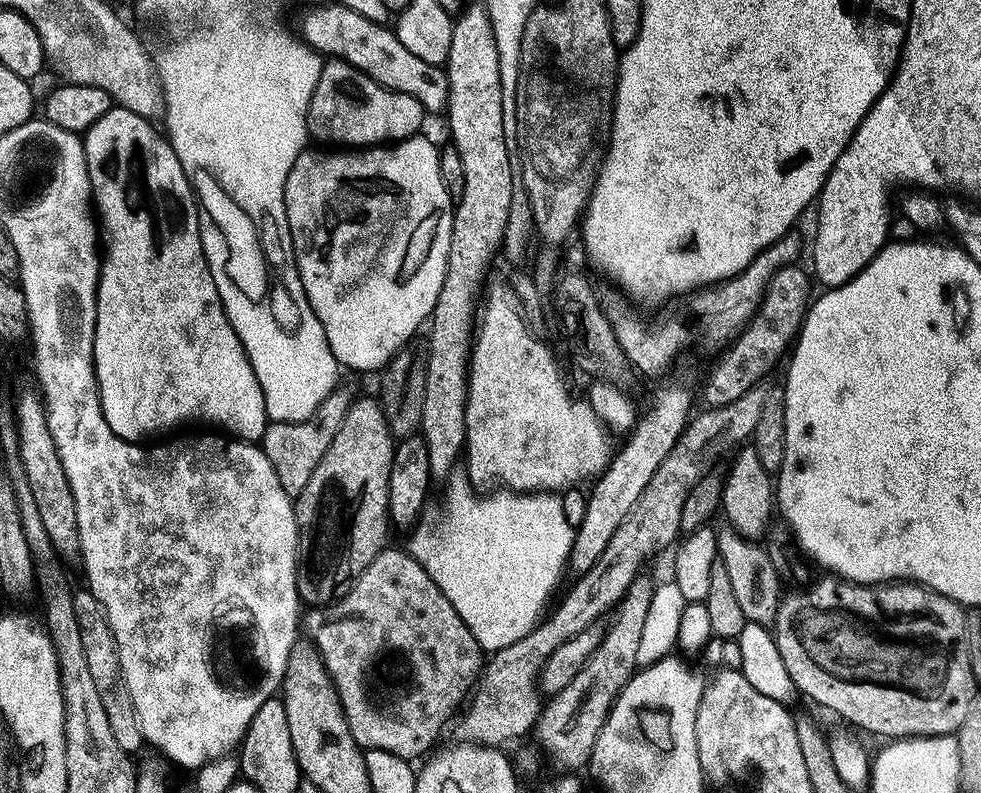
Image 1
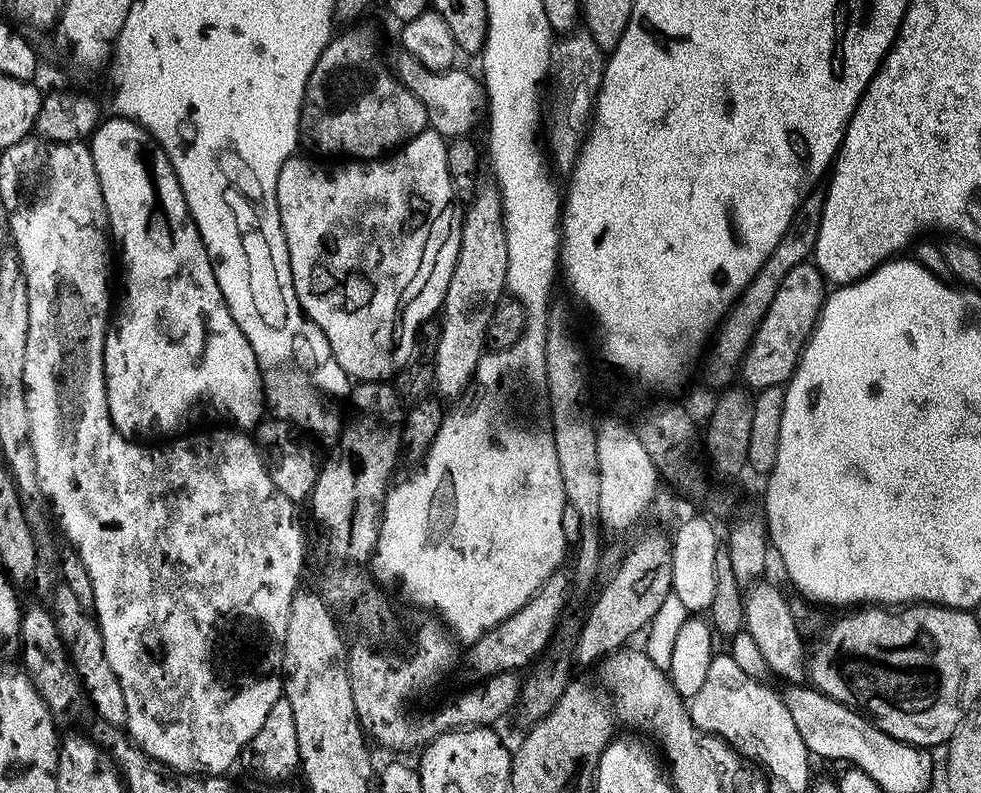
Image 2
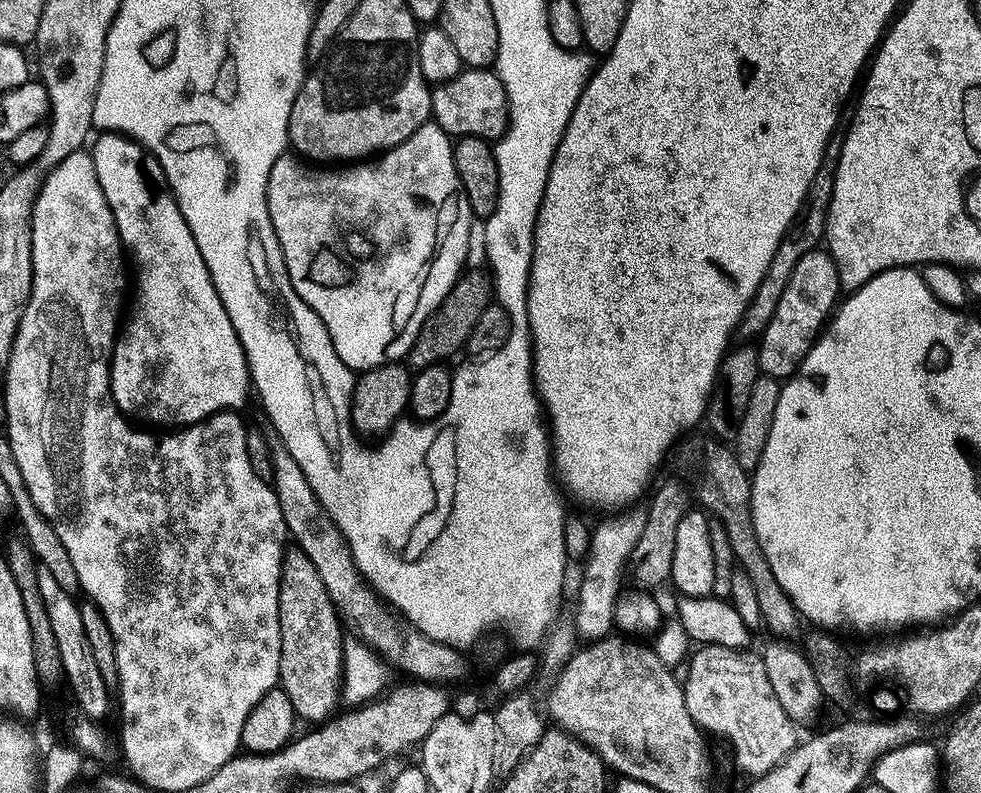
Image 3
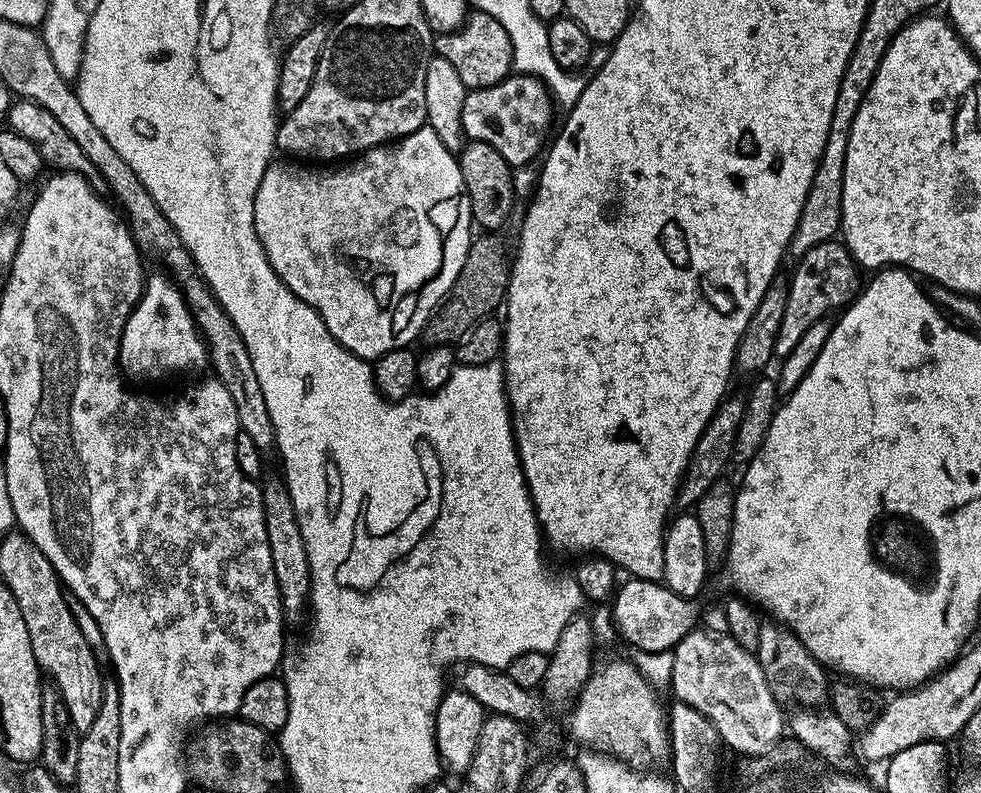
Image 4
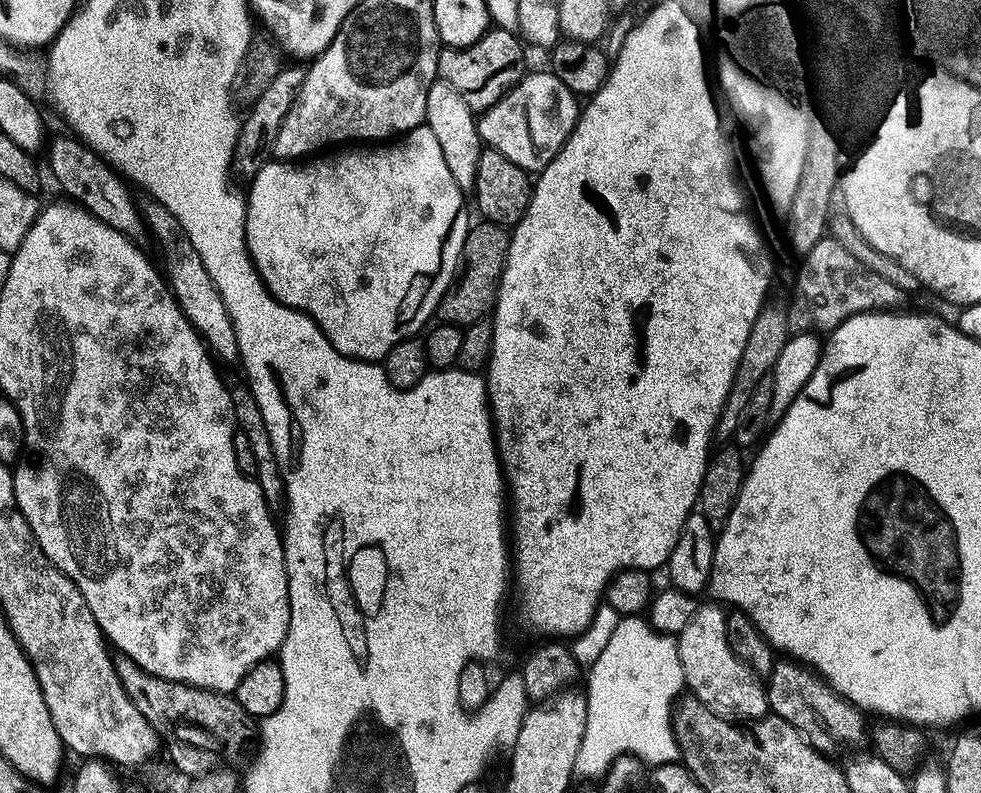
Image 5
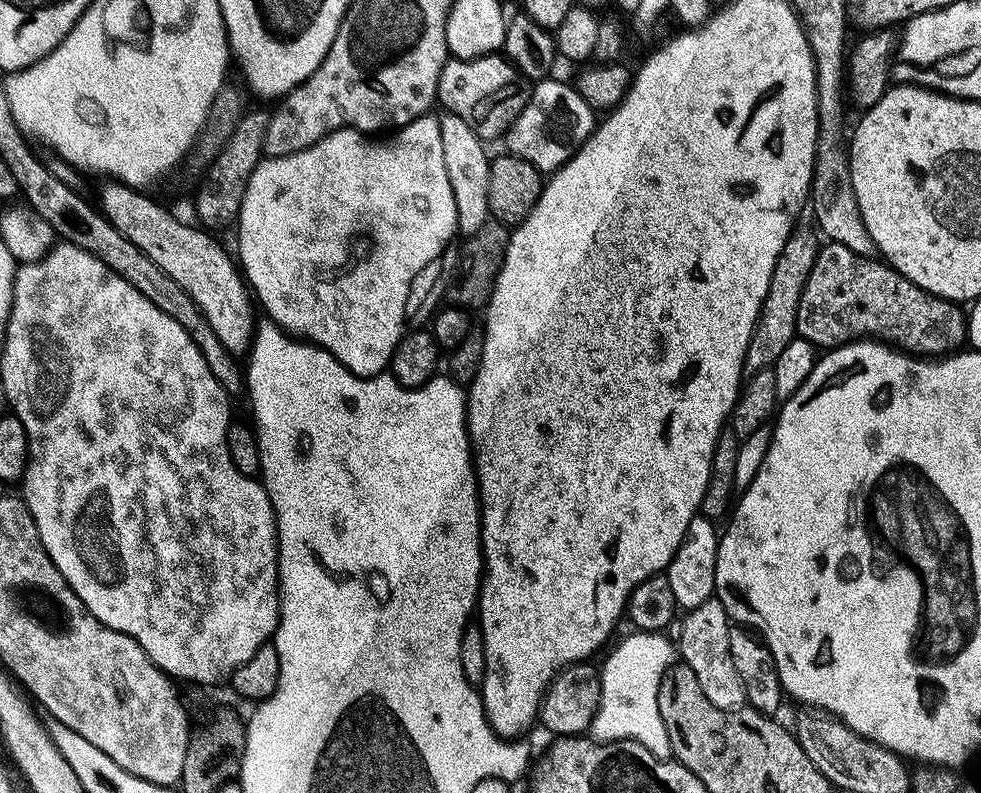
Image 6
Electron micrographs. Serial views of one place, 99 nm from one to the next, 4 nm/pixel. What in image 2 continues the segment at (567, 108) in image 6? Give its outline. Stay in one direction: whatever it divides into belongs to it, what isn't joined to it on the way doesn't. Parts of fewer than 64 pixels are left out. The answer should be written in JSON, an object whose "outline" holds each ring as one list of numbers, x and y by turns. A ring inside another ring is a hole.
{"outline":[[403,50,397,51,396,64,394,63,394,75,422,106,426,106,426,118,428,128,445,138,455,138,471,133,472,123,476,115,481,115,486,104,484,85,476,80,468,72,463,72,460,66,453,66,444,72,431,72,414,54]]}

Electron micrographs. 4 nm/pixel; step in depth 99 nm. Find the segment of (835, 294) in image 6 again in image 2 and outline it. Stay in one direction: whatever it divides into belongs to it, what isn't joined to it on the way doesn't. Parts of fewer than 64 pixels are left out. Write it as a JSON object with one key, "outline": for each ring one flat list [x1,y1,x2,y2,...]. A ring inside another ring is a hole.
{"outline":[[805,262,794,266,782,286,778,286,778,294,774,294,774,302,770,302,770,310,766,310,766,318,758,326,752,339,752,345,744,360,740,363,738,376,749,389,779,388,787,385,796,372,796,363,804,352,816,322,824,308,826,277,816,269,815,263]]}

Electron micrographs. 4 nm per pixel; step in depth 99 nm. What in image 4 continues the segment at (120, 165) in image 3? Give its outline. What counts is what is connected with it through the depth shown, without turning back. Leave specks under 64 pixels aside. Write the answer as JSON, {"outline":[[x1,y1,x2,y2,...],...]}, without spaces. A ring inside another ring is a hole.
{"outline":[[164,276,147,277,144,295,128,315,124,333,120,336,119,365,129,377,152,376,167,368,188,368,191,364,205,363,206,345,188,309,188,301,179,287]]}

